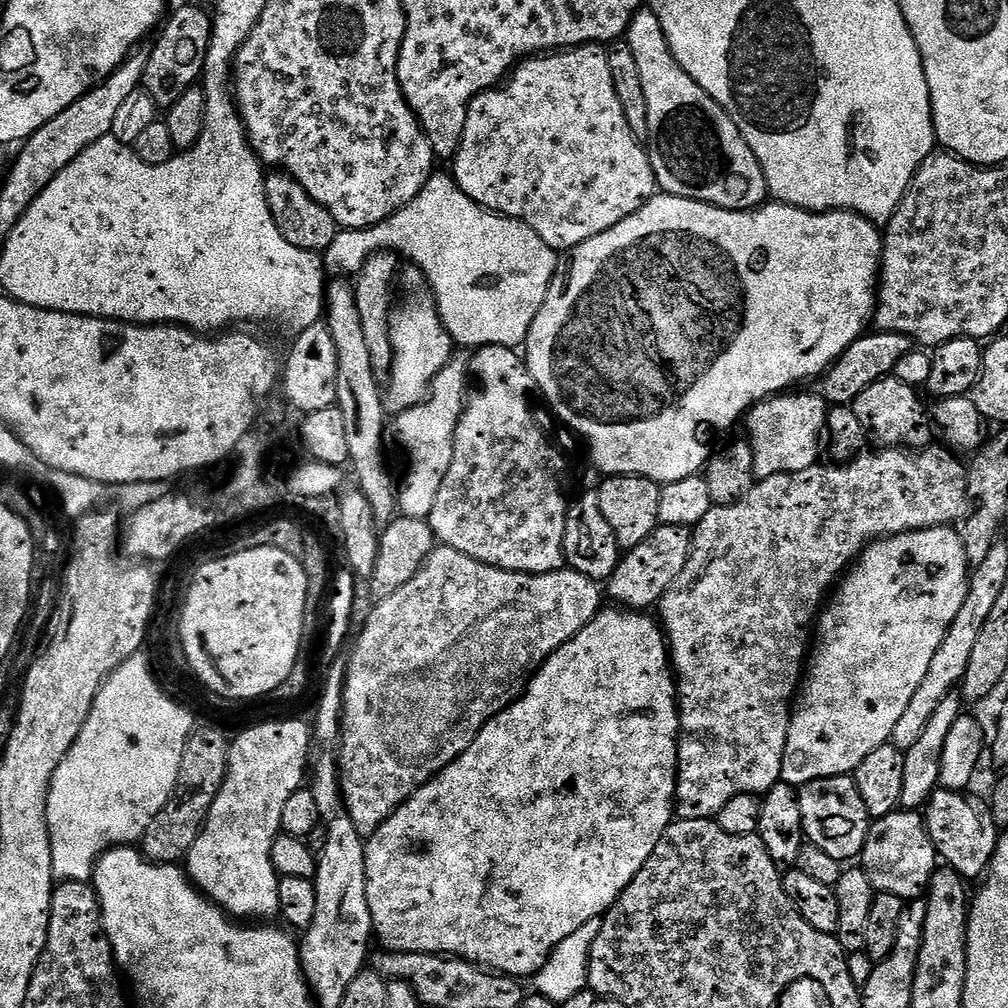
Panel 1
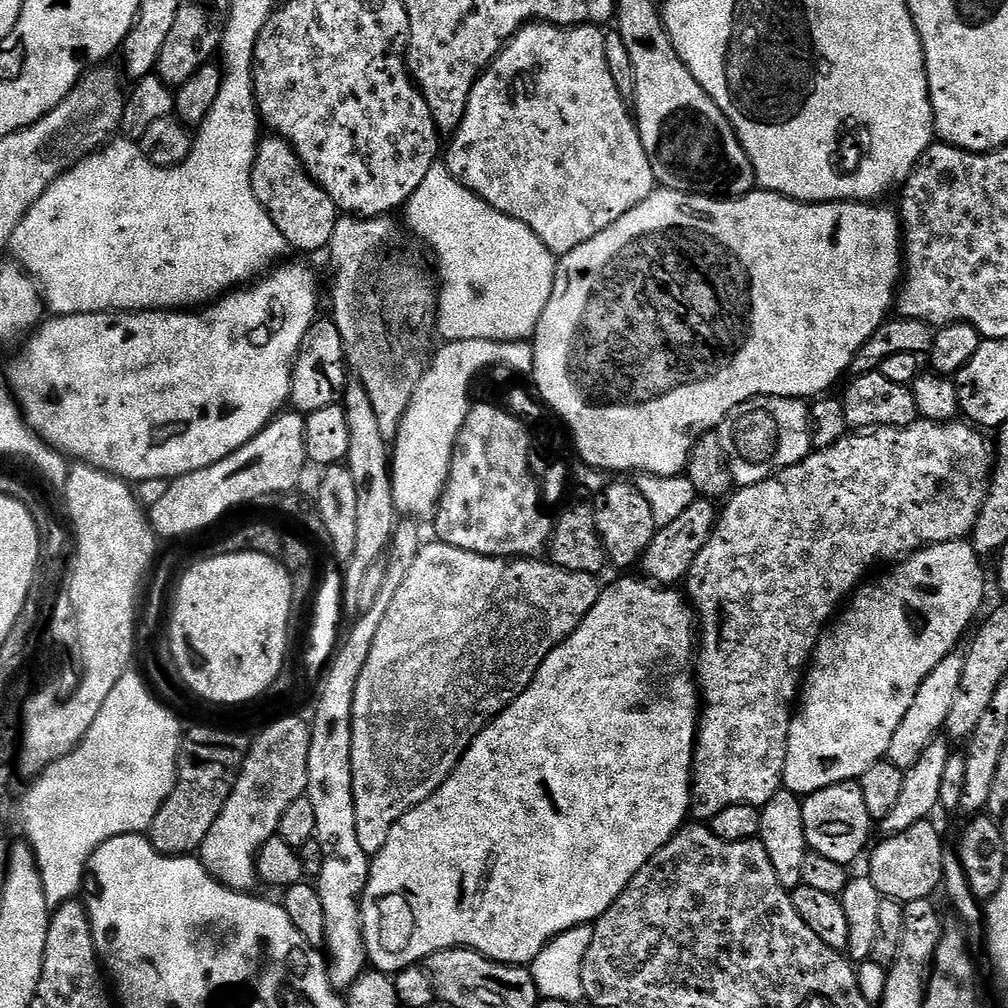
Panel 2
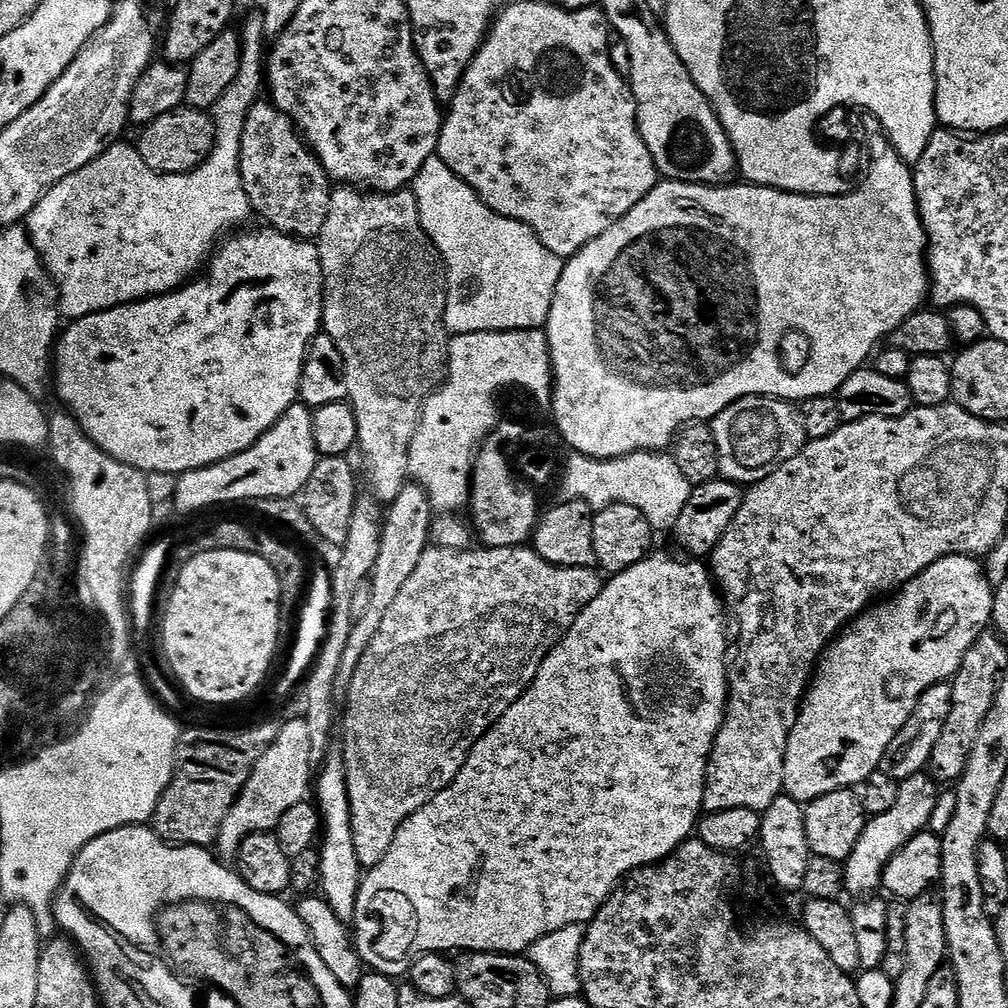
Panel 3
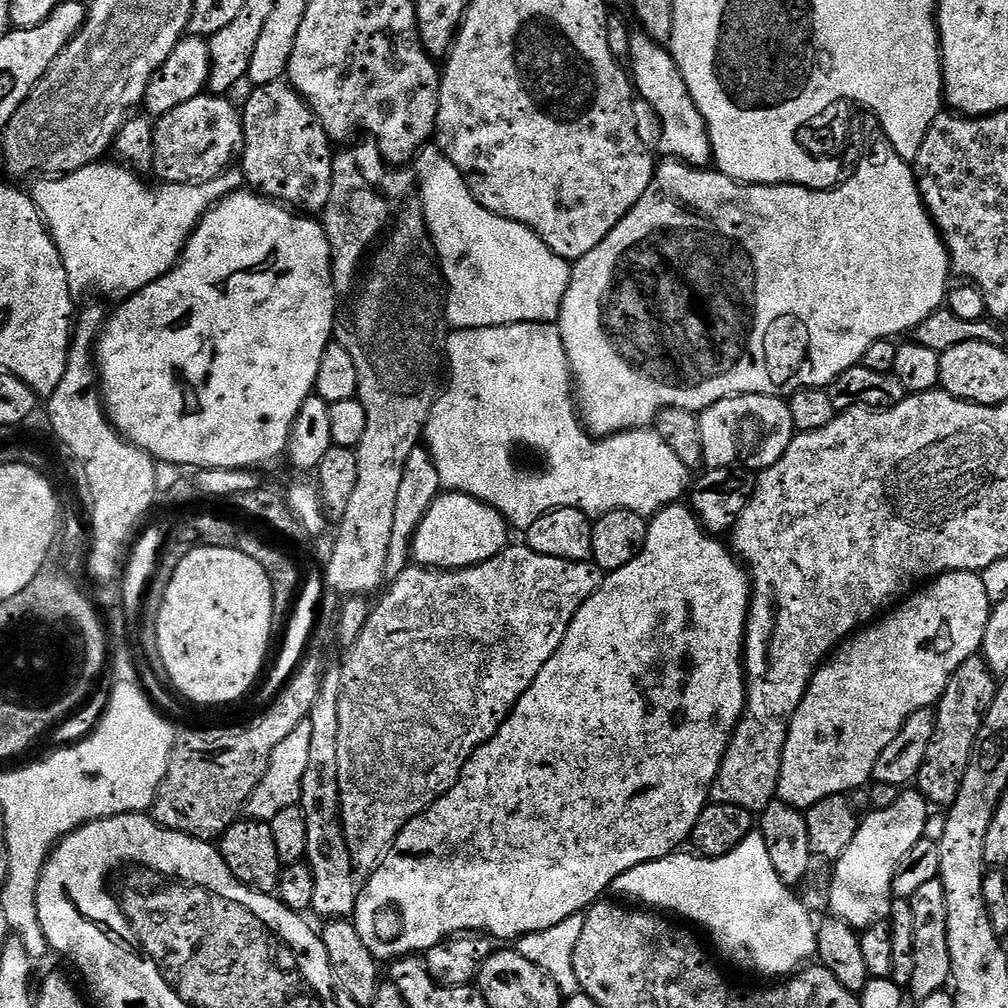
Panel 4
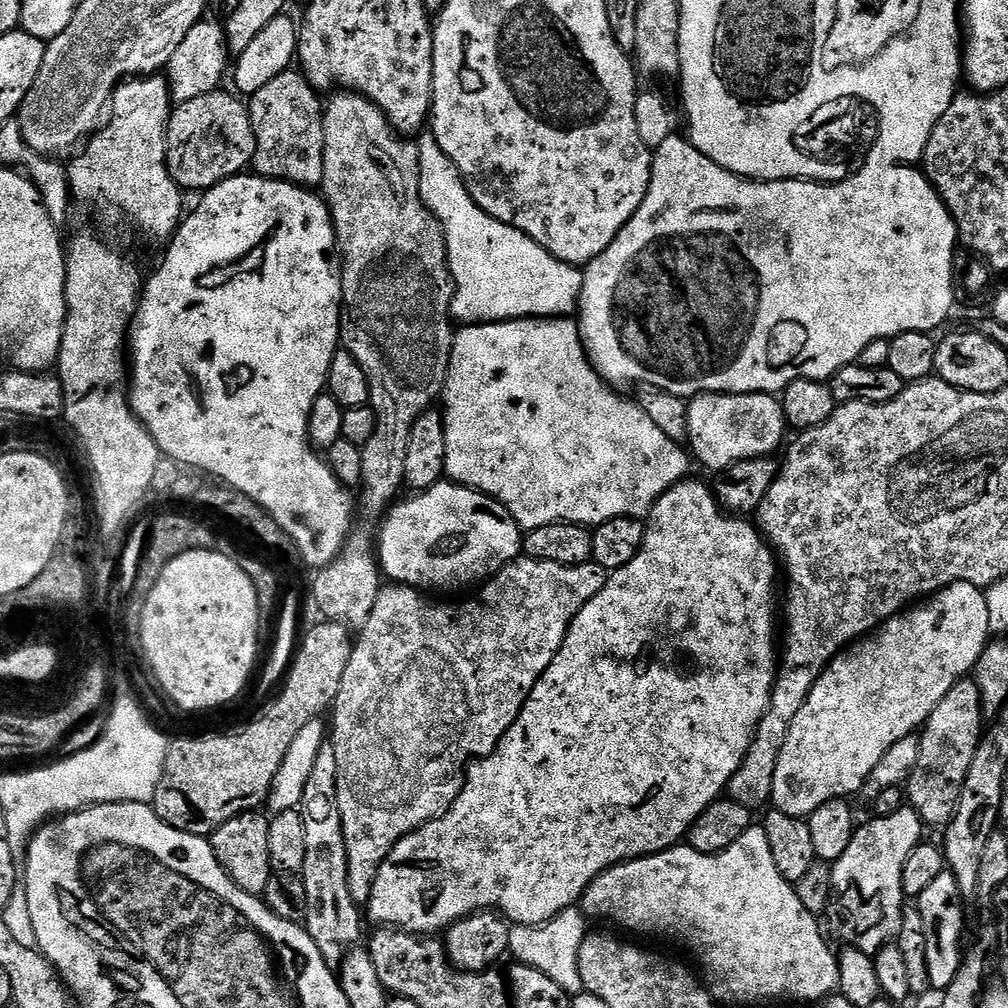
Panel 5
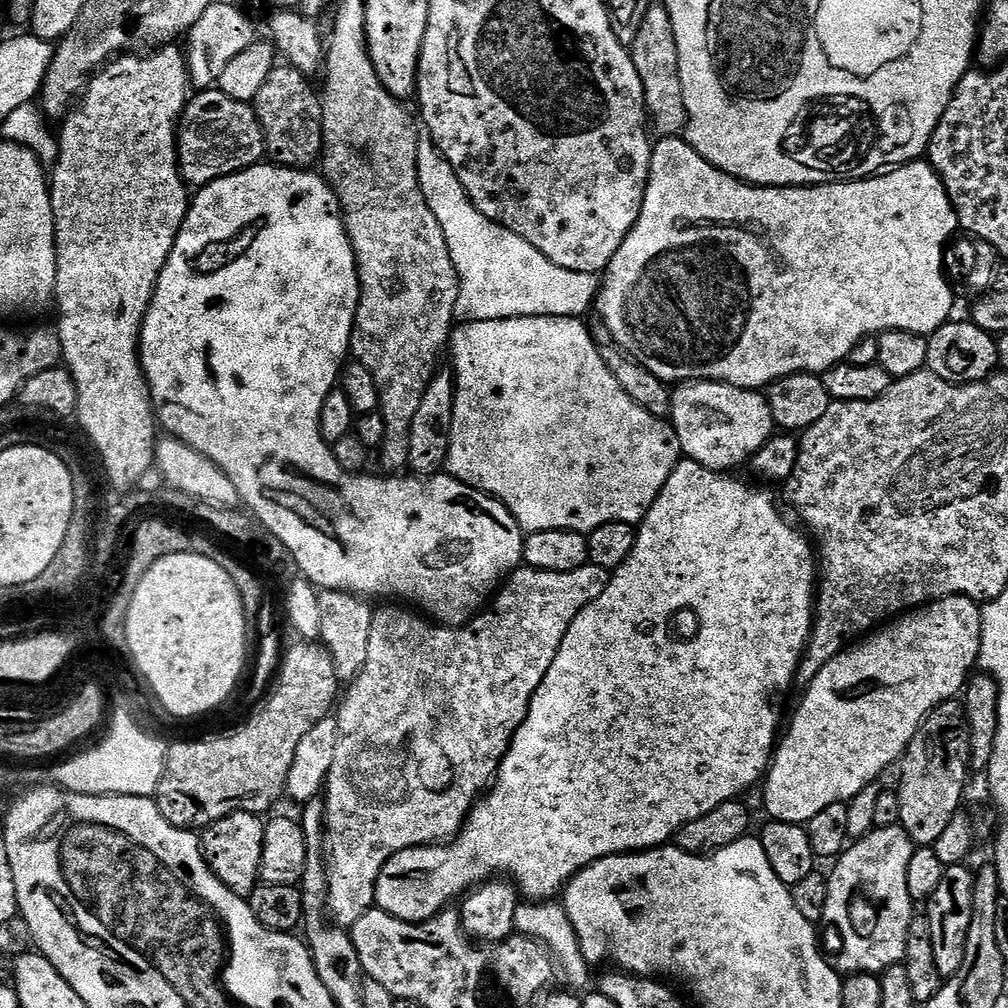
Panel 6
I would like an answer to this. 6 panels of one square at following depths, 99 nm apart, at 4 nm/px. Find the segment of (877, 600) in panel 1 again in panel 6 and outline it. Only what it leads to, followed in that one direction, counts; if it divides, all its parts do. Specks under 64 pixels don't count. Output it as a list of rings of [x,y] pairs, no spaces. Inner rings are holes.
[[[943,596],[940,600],[933,600],[921,607],[905,611],[895,618],[889,619],[883,626],[867,633],[863,638],[849,643],[822,670],[818,670],[815,678],[803,689],[804,697],[800,700],[800,709],[792,716],[788,724],[788,733],[783,733],[782,739],[774,749],[771,764],[762,781],[764,788],[764,808],[773,820],[790,822],[791,824],[807,825],[814,814],[826,810],[826,806],[834,806],[852,800],[862,790],[866,790],[874,782],[879,781],[880,775],[888,767],[895,765],[900,757],[908,750],[908,743],[914,738],[914,734],[920,728],[928,715],[944,700],[950,700],[961,695],[962,689],[967,685],[969,676],[973,675],[980,658],[980,639],[982,638],[982,618],[980,617],[981,605],[971,600],[968,596]]]

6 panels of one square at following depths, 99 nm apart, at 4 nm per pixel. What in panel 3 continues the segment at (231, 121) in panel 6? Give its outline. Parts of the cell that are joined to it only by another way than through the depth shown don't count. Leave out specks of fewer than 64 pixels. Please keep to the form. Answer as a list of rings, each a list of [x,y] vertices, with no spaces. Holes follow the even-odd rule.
[[[175,108],[170,110],[170,114],[162,114],[162,118],[154,118],[154,122],[143,125],[141,132],[144,133],[140,136],[138,147],[142,162],[162,176],[193,172],[199,164],[206,162],[216,145],[216,124],[203,108]]]

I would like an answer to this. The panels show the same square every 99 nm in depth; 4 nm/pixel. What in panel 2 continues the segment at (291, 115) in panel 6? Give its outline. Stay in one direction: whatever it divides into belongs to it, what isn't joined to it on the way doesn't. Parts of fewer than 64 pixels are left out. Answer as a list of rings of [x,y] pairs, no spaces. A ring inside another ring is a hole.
[[[268,134],[261,139],[252,167],[252,185],[258,202],[262,202],[262,210],[270,214],[270,222],[278,226],[289,249],[322,253],[327,249],[338,219],[336,203],[314,178],[310,178],[296,149],[278,134]]]

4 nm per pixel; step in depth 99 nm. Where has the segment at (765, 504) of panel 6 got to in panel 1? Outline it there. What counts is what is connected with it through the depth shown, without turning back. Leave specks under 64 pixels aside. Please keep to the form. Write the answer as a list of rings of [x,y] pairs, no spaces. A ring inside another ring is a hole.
[[[612,606],[609,612],[608,609],[599,612],[573,640],[566,642],[537,670],[536,675],[528,681],[528,687],[525,688],[524,693],[509,708],[499,712],[490,722],[486,722],[486,726],[478,734],[478,738],[474,738],[472,745],[460,757],[445,766],[429,784],[423,784],[405,804],[398,806],[398,810],[394,810],[394,814],[390,814],[390,818],[386,818],[386,822],[382,822],[382,826],[378,826],[378,830],[374,835],[367,837],[364,849],[364,857],[366,858],[366,898],[370,902],[370,918],[372,919],[375,935],[378,940],[384,943],[381,945],[385,949],[393,952],[443,954],[457,960],[468,960],[474,965],[497,974],[517,978],[525,978],[524,976],[532,978],[535,977],[538,970],[542,970],[542,966],[546,966],[546,962],[550,958],[552,951],[558,946],[558,942],[570,938],[570,934],[574,934],[574,930],[578,930],[578,926],[590,922],[590,918],[603,917],[604,913],[612,907],[613,902],[626,890],[626,886],[630,886],[630,882],[636,877],[638,870],[642,870],[642,866],[646,866],[646,858],[650,858],[650,854],[654,854],[654,846],[658,846],[662,834],[674,819],[676,771],[680,761],[680,706],[676,694],[676,678],[670,663],[670,649],[666,633],[653,617],[652,620],[643,611],[621,610],[616,606]]]

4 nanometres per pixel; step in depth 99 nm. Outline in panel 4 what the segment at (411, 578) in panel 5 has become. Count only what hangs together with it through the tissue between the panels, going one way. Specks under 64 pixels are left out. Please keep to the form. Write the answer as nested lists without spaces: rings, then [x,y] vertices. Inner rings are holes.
[[[445,491],[437,496],[430,506],[426,518],[422,518],[422,526],[414,534],[412,539],[412,560],[421,568],[433,570],[455,570],[457,568],[473,568],[490,558],[499,556],[505,548],[509,547],[508,532],[510,525],[502,513],[491,508],[489,504],[483,504],[481,500],[475,500],[473,496],[467,496],[461,492]]]

